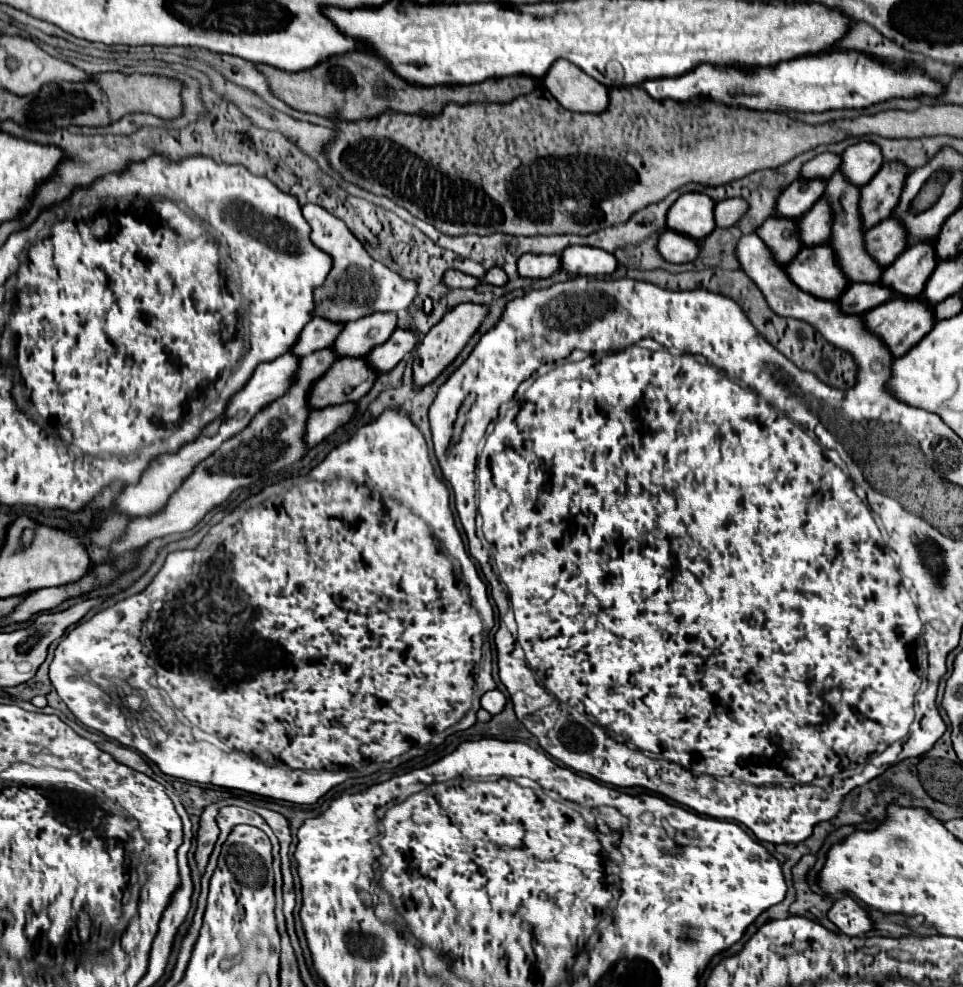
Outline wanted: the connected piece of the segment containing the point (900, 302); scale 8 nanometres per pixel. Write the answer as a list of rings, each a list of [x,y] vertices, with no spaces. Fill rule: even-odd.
[[[894,296],[894,300],[888,300],[886,304],[872,308],[870,312],[864,312],[862,322],[866,324],[866,328],[870,328],[870,332],[874,332],[890,348],[890,354],[898,358],[898,356],[904,356],[914,344],[918,344],[918,340],[922,340],[926,332],[932,330],[934,316],[932,316],[932,306],[924,304],[920,298],[910,300],[910,298]]]

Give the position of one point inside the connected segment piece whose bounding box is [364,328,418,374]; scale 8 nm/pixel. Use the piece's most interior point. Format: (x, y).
(384, 358)

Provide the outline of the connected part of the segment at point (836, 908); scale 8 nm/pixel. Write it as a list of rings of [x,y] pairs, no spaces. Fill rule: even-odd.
[[[844,896],[834,902],[828,910],[828,918],[846,936],[864,936],[872,930],[872,918],[866,908],[862,908],[852,896]]]

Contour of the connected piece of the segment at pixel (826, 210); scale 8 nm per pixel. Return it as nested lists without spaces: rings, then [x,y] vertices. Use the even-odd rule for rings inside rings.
[[[820,198],[804,216],[798,218],[798,236],[802,236],[804,246],[822,244],[830,236],[832,210],[824,198]]]

